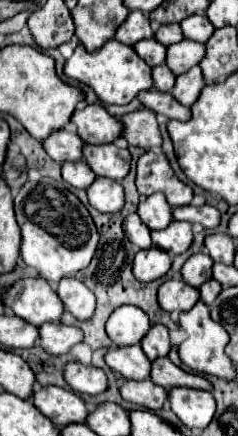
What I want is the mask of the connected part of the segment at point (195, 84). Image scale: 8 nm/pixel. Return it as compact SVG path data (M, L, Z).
M195 65L193 69L177 75L175 85L171 89L171 95L181 103L181 105L193 105L193 101L197 101L201 89L203 89L203 73L201 69Z

